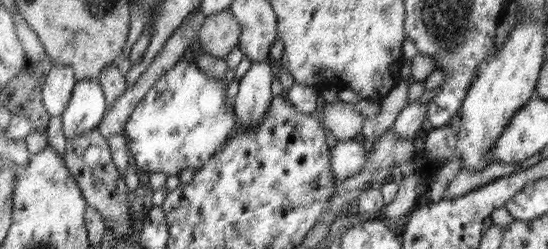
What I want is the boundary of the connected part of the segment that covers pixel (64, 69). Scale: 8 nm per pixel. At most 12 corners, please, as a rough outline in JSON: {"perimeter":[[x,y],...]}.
{"perimeter":[[53,65],[41,92],[50,116],[62,116],[77,80]]}

